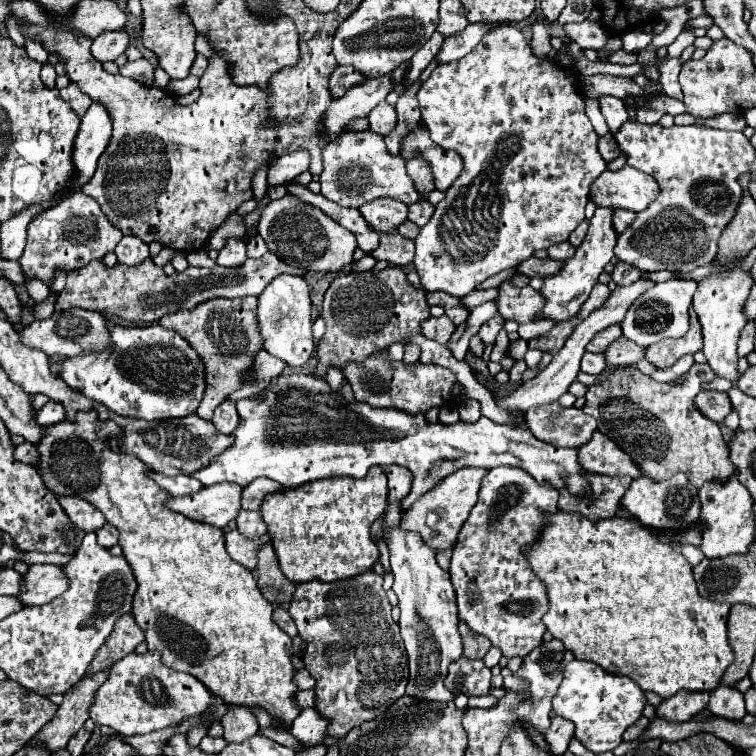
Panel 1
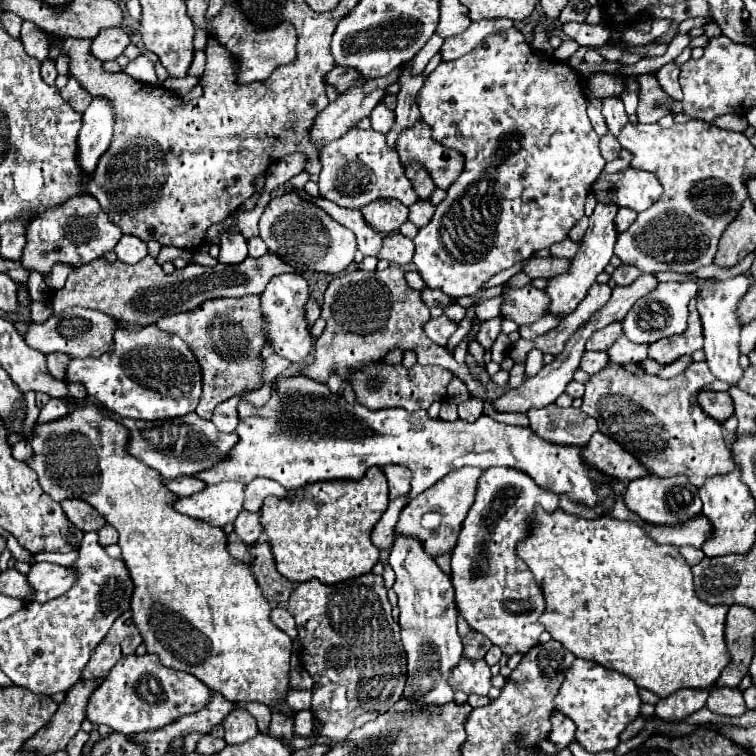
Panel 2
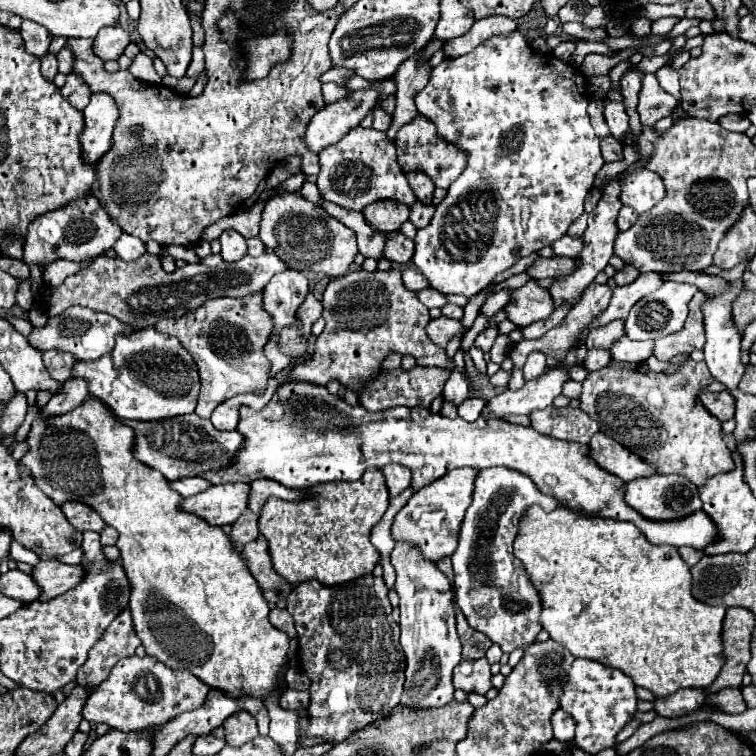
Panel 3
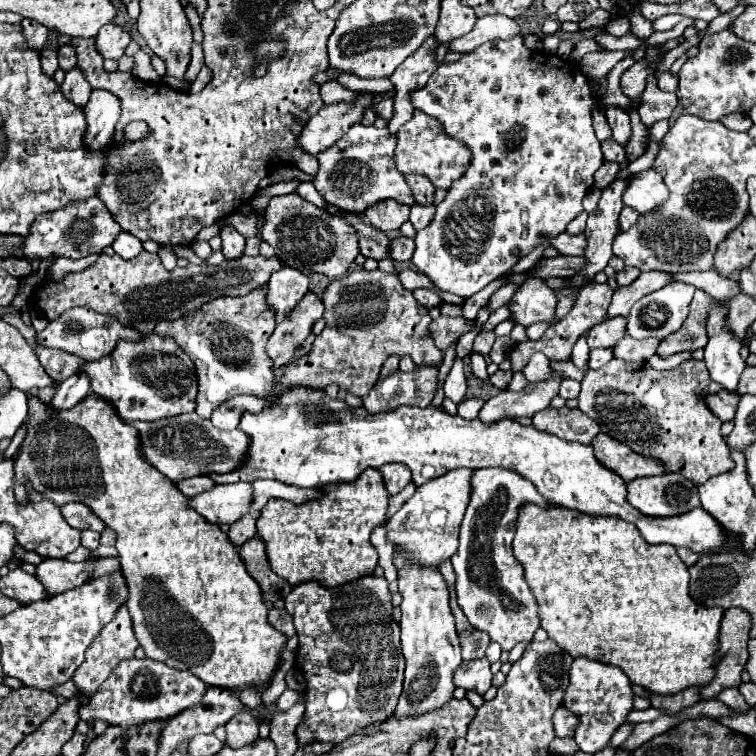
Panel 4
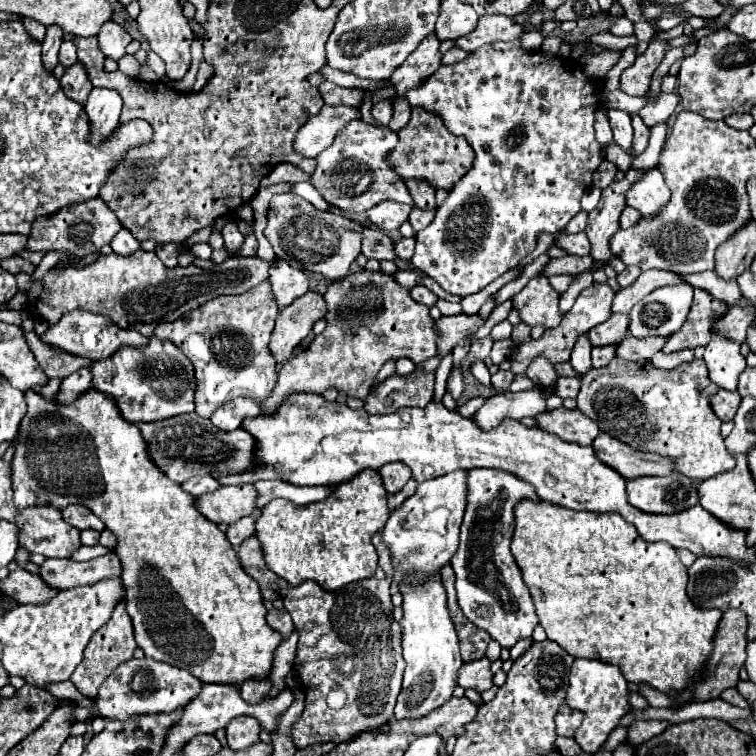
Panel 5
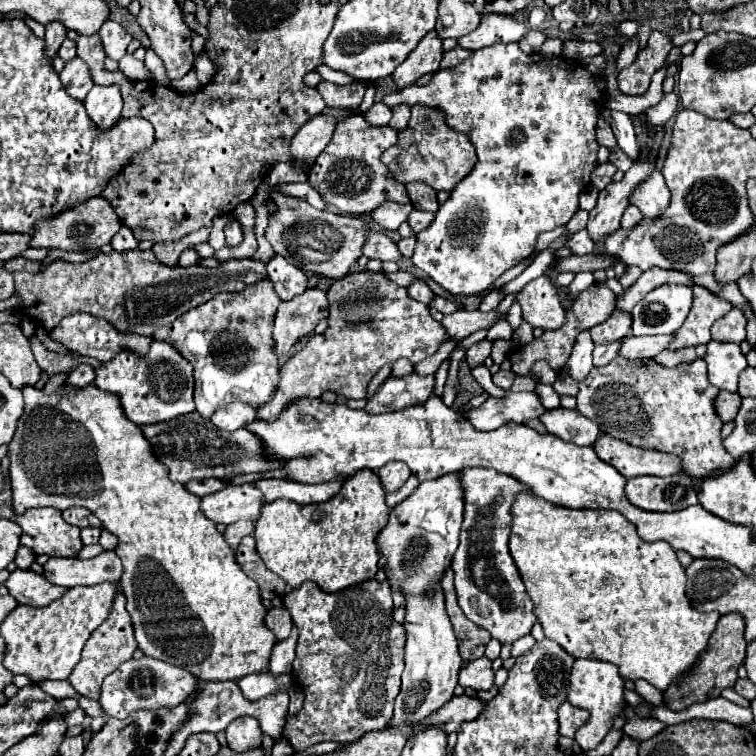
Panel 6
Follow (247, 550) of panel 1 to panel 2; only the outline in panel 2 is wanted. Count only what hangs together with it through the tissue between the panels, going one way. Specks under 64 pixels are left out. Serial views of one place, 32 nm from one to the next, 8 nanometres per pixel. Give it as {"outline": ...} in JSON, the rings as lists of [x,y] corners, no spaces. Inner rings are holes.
{"outline":[[[228,534],[228,550],[230,550],[230,554],[234,556],[234,558],[238,558],[238,560],[242,560],[242,562],[250,562],[250,556],[248,556],[248,546],[244,544],[244,542],[240,542],[234,534]]]}

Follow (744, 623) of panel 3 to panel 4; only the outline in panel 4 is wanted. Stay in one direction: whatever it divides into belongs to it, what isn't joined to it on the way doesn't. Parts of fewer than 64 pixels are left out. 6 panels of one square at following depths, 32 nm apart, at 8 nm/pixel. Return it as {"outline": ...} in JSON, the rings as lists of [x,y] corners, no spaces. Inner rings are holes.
{"outline":[[[730,608],[724,612],[722,624],[720,624],[720,634],[718,634],[718,650],[716,650],[716,676],[706,684],[700,686],[700,698],[702,700],[712,700],[716,698],[724,688],[732,688],[740,684],[740,672],[748,660],[748,632],[750,632],[750,616],[742,608]]]}

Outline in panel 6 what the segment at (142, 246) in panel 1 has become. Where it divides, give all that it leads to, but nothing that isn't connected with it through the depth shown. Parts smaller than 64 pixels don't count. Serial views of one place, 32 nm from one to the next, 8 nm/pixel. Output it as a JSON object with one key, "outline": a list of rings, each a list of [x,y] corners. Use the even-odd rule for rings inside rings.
{"outline":[[[122,226],[112,238],[112,246],[114,250],[130,250],[130,248],[138,248],[138,240],[132,236],[130,228]]]}

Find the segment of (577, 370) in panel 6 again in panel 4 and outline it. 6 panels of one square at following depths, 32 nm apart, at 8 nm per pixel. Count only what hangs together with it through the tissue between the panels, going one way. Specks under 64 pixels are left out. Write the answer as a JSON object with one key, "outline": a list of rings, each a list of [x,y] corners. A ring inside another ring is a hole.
{"outline":[[[586,336],[578,338],[578,342],[574,344],[572,350],[572,364],[580,370],[588,370],[588,354],[590,354],[590,346],[586,342]]]}

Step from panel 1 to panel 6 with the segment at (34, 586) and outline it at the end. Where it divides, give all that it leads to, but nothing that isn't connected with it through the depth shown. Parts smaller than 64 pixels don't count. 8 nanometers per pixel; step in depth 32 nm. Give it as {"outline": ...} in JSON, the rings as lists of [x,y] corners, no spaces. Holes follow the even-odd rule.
{"outline":[[[104,550],[88,560],[50,558],[44,564],[44,576],[58,586],[94,586],[100,582],[118,582],[122,576],[122,564],[112,550]]]}

